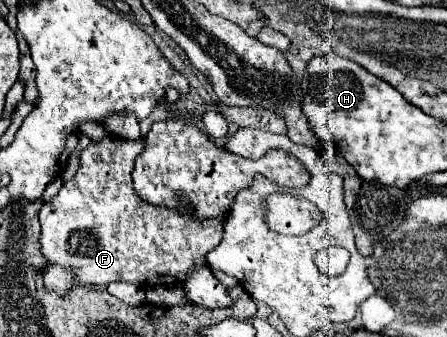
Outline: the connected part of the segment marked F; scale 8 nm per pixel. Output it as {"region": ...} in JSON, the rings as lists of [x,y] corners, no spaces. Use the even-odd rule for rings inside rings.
{"region":[[[104,136],[100,142],[90,142],[90,146],[84,148],[80,154],[80,168],[74,178],[70,182],[64,182],[58,194],[40,210],[40,244],[44,256],[52,264],[44,272],[44,284],[48,290],[66,294],[72,286],[72,278],[78,278],[82,284],[94,286],[108,286],[110,282],[118,280],[140,284],[144,288],[172,286],[184,284],[184,280],[194,268],[206,266],[206,254],[218,246],[226,216],[198,220],[192,214],[188,202],[184,202],[184,208],[178,210],[152,206],[142,200],[132,184],[134,160],[142,150],[144,136],[140,136],[138,140],[120,140],[118,136]]]}

